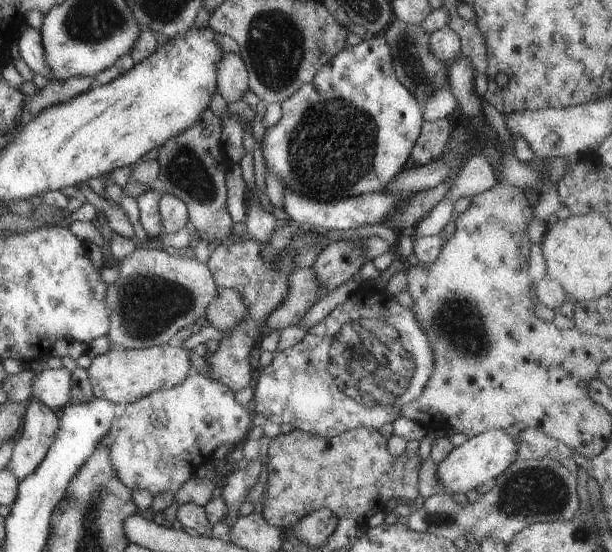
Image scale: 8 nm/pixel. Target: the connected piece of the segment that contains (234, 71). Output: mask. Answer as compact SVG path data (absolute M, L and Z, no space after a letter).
M223 53L215 73L217 92L226 103L241 99L247 87L247 71L238 54Z

